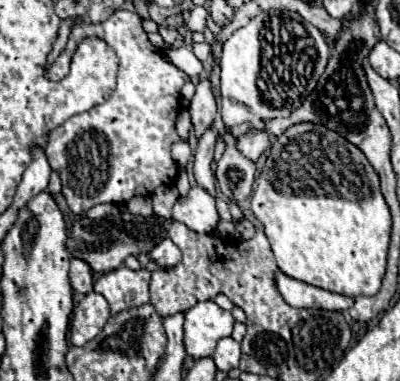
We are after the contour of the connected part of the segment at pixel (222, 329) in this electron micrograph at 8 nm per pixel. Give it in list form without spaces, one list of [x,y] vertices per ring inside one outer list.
[[[213,300],[197,302],[185,314],[185,350],[195,360],[207,358],[215,352],[221,338],[231,336],[235,318],[231,312],[219,308]]]

